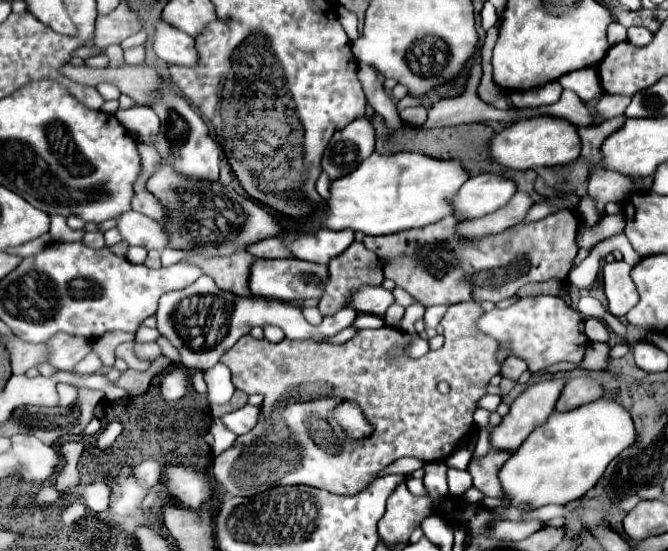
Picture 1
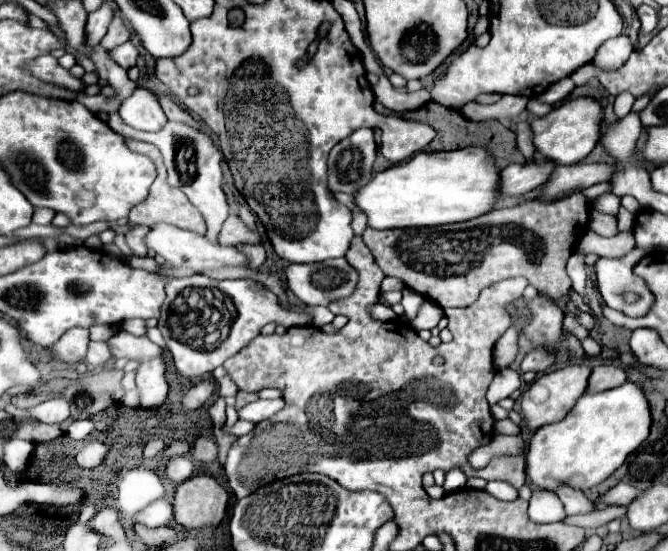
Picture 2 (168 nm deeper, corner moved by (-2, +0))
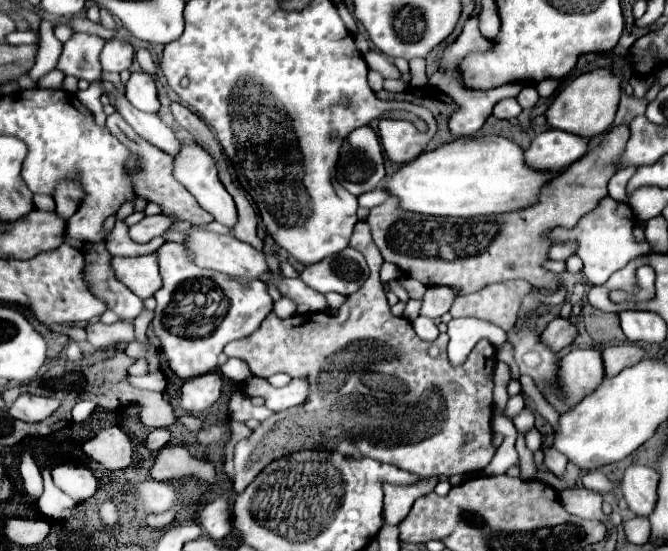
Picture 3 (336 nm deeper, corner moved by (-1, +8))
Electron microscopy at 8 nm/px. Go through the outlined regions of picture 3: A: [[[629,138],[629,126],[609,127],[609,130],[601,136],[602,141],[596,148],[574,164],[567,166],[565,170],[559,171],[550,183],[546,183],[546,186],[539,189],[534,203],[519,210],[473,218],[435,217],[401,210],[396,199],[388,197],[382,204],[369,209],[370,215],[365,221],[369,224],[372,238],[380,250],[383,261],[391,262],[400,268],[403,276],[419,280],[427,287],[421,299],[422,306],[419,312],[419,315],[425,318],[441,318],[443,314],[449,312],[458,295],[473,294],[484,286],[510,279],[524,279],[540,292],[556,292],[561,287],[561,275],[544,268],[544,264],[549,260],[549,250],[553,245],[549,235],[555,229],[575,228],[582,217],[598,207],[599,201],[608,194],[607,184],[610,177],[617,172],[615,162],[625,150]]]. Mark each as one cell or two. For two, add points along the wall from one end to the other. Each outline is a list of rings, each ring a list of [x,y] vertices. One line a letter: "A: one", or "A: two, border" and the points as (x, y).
A: two, border (427, 287), (429, 285), (447, 285), (459, 294)

